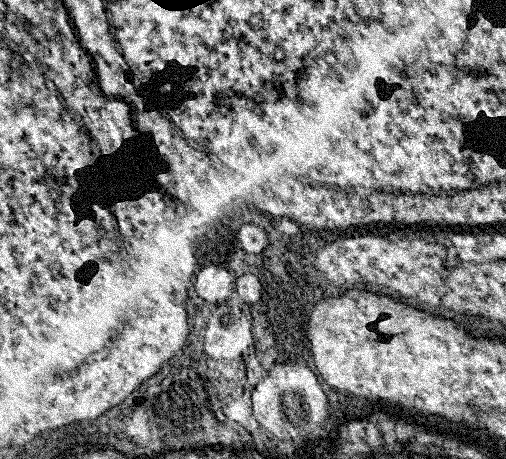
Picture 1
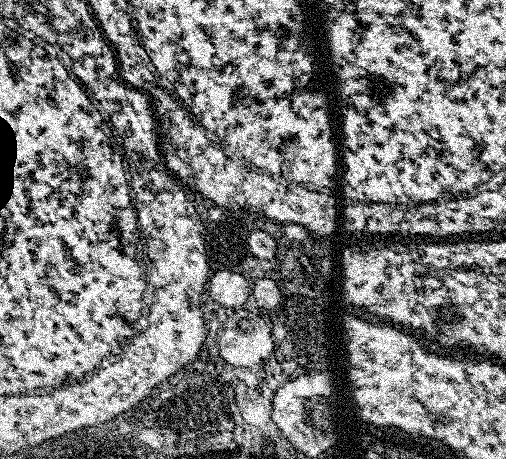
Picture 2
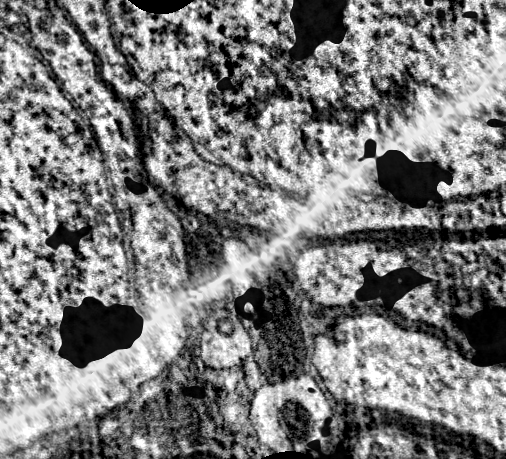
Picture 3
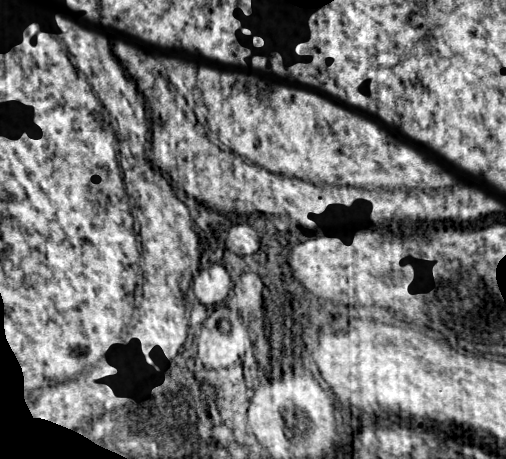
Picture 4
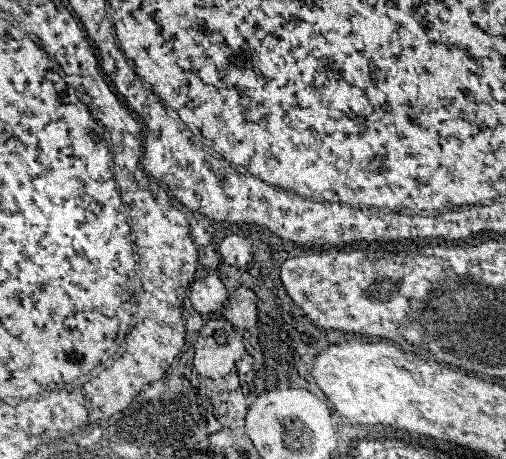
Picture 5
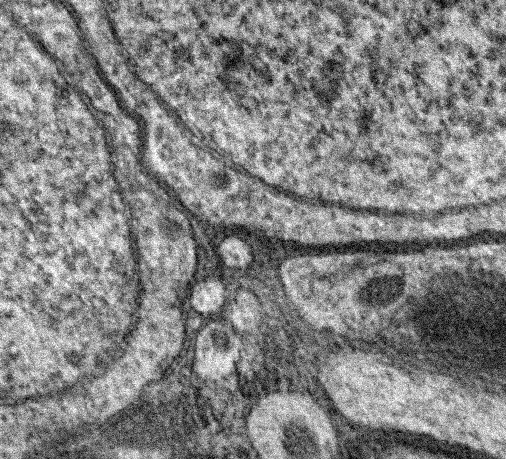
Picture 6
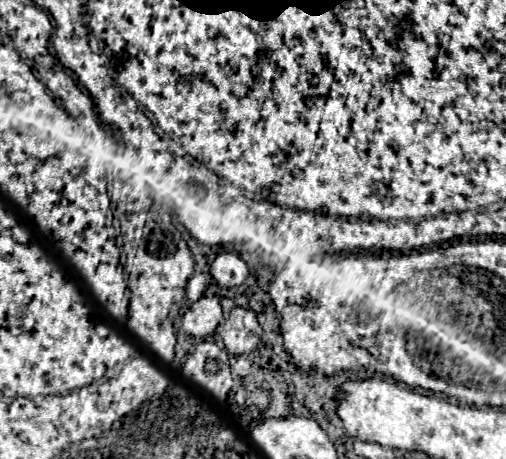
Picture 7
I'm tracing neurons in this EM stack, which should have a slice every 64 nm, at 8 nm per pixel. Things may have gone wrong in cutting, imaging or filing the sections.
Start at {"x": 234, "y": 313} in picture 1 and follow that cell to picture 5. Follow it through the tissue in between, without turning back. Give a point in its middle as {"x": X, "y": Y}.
{"x": 219, "y": 348}

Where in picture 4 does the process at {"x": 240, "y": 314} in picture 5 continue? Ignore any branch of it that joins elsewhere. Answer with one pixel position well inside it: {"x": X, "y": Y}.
{"x": 248, "y": 290}

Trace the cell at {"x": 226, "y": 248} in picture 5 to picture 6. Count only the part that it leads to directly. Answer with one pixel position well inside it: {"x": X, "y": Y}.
{"x": 236, "y": 254}

